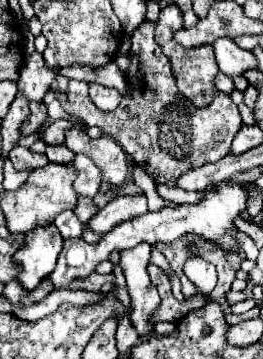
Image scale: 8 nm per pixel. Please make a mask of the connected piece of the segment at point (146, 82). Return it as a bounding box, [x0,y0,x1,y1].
[64,22,242,184]

